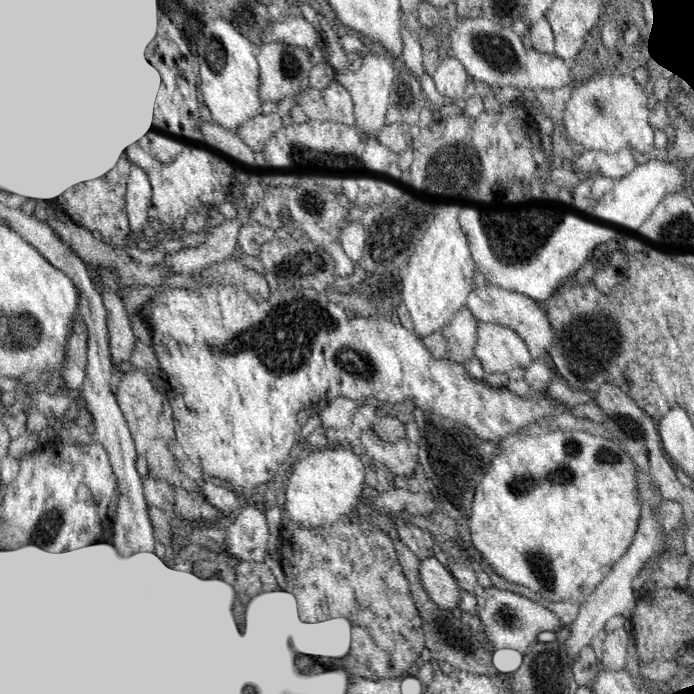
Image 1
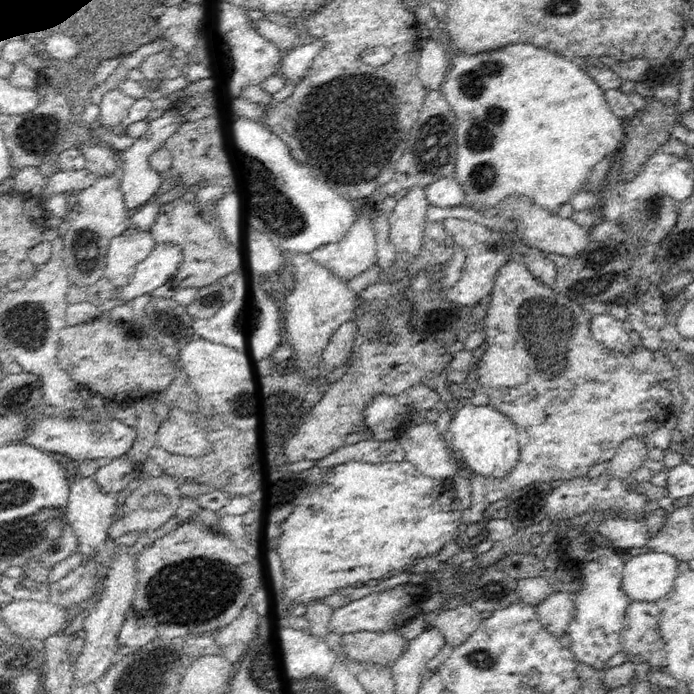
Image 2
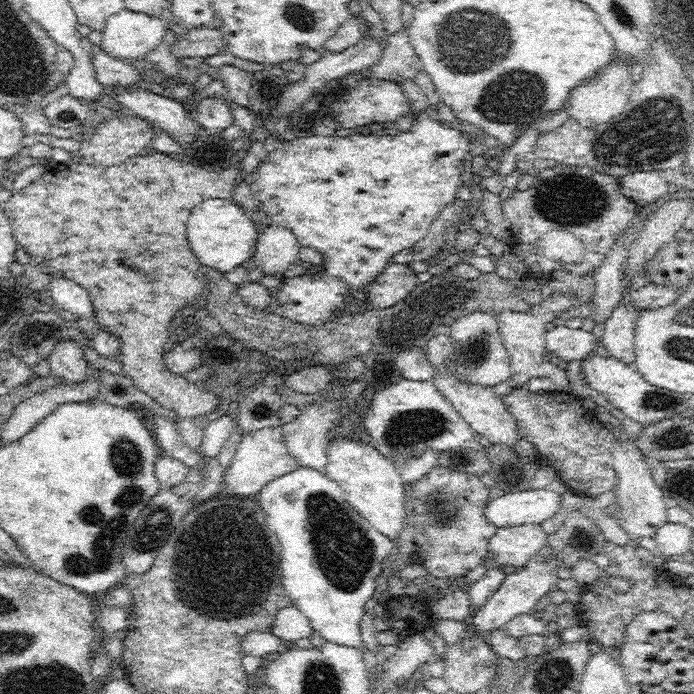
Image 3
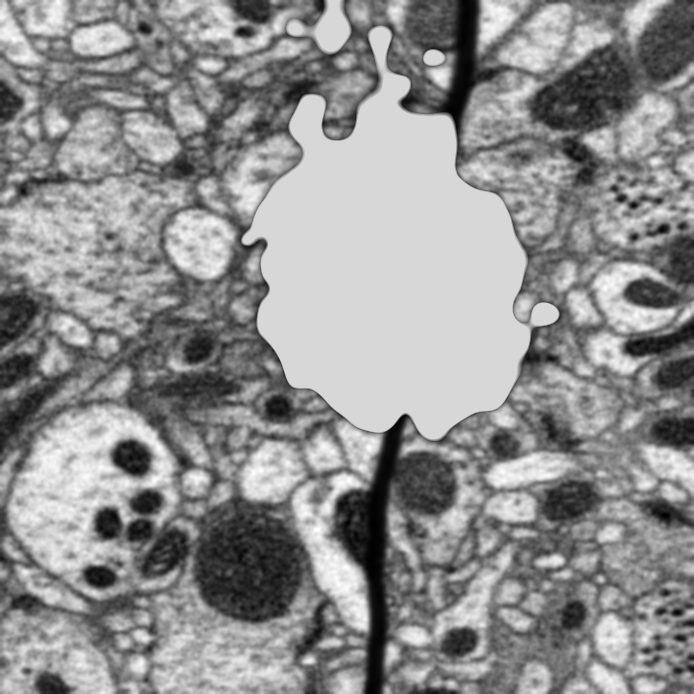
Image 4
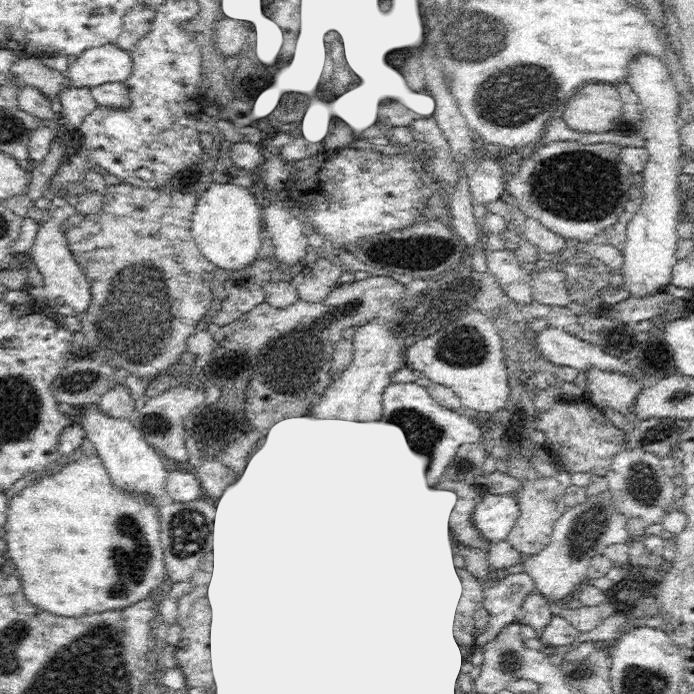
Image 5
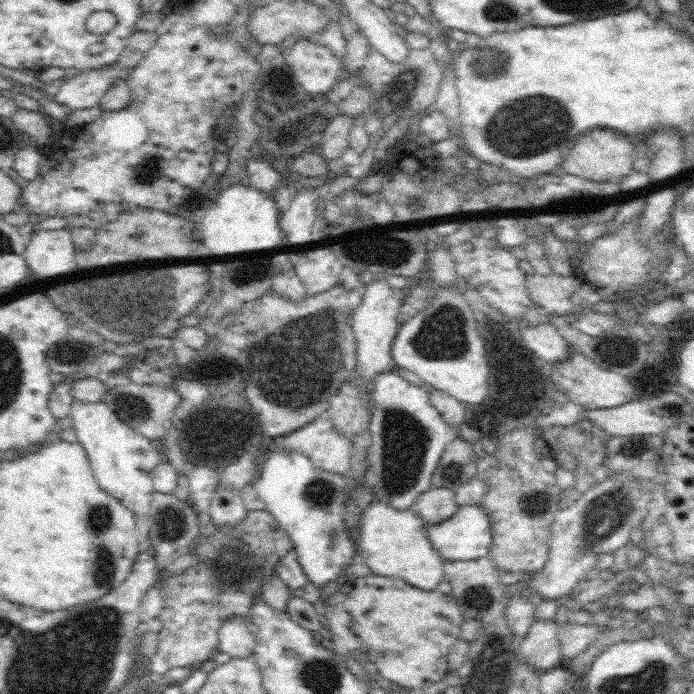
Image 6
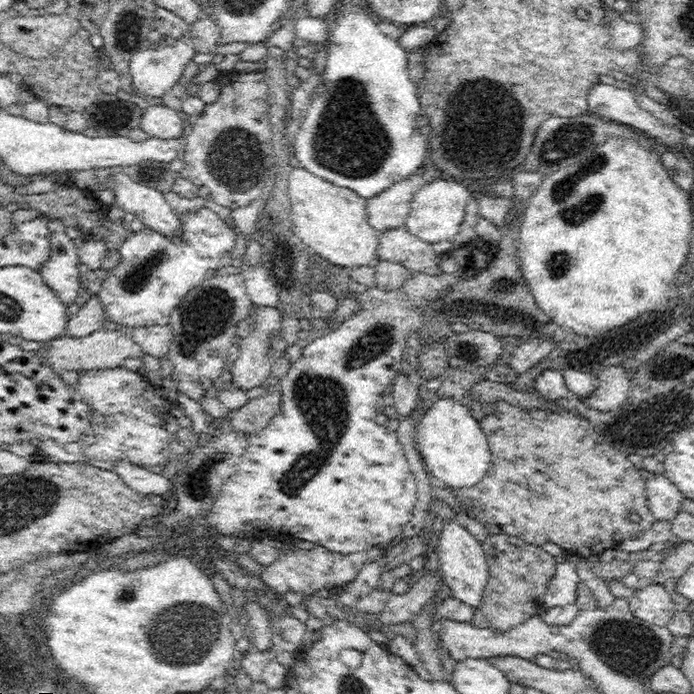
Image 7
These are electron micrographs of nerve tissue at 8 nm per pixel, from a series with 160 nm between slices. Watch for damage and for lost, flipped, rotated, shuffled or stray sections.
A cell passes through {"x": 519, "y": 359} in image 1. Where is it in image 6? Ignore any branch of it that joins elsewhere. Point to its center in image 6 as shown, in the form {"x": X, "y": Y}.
{"x": 329, "y": 450}

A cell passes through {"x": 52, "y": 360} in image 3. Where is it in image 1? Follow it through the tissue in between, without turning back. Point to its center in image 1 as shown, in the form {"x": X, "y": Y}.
{"x": 439, "y": 584}

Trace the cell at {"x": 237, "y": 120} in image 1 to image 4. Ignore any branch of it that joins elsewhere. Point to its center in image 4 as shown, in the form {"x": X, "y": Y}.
{"x": 636, "y": 299}

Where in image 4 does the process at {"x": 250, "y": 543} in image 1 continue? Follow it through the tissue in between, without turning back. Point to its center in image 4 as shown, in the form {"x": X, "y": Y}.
{"x": 148, "y": 135}

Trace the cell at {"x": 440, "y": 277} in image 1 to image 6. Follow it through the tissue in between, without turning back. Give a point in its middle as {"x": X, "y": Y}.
{"x": 392, "y": 542}

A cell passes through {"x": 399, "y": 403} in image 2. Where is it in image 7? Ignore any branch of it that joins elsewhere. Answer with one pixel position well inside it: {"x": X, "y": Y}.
{"x": 324, "y": 454}

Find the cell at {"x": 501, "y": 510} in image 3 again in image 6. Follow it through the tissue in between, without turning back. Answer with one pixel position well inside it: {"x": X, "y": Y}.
{"x": 469, "y": 532}

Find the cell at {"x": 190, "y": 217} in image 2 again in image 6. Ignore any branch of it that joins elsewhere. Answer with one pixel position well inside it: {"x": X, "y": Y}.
{"x": 434, "y": 505}

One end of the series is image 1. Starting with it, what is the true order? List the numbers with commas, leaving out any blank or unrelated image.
1, 7, 4, 3, 2, 5, 6

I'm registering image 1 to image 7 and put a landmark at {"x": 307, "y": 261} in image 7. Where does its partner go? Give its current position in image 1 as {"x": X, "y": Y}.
{"x": 397, "y": 265}

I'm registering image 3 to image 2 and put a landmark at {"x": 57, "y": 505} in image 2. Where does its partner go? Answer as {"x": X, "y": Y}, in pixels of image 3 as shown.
{"x": 657, "y": 324}

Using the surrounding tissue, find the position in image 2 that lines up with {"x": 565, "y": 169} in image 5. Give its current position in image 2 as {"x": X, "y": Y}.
{"x": 212, "y": 605}

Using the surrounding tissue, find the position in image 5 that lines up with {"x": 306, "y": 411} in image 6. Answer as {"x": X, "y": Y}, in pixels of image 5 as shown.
{"x": 303, "y": 406}

